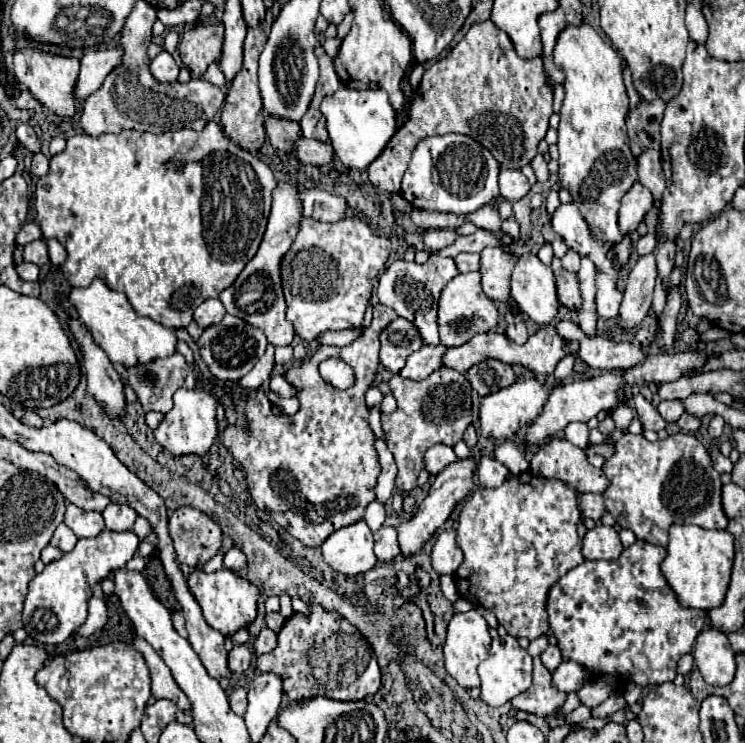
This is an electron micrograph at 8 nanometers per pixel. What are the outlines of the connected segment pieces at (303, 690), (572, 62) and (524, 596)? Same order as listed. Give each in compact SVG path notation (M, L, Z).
M281 594L281 614L289 620L279 632L279 644L269 654L261 654L257 658L257 668L261 672L279 674L289 700L299 702L313 696L363 700L379 690L381 672L377 662L373 662L373 650L359 630L345 618L337 612L327 612L321 606L311 606L311 616L293 614L291 598L287 594Z
M589 24L581 26L567 26L555 46L555 64L565 70L565 100L561 108L561 122L559 122L559 182L563 188L569 190L573 202L579 206L581 216L589 224L591 234L607 244L615 244L623 238L617 226L617 212L621 206L621 198L625 192L637 182L637 160L631 154L627 142L627 126L625 118L629 112L629 98L623 86L623 72L621 72L621 58L613 50L609 42L605 42Z
M529 472L525 474L519 474L519 476L511 476L507 478L501 486L497 488L479 488L473 492L473 496L467 500L467 504L463 506L461 514L459 514L459 524L457 524L457 544L459 548L463 550L465 558L463 558L463 564L455 570L455 584L457 584L457 592L461 598L465 598L467 602L473 602L473 604L479 604L483 608L489 608L499 624L507 630L507 634L511 634L513 638L529 638L529 640L535 640L539 638L541 634L545 634L549 630L549 620L547 620L547 610L545 610L545 600L547 600L547 592L549 588L563 576L567 574L571 568L579 566L585 562L583 554L581 554L581 538L577 536L577 524L581 522L581 512L579 512L579 506L577 506L577 492L571 490L565 482L561 480L549 480L549 478L543 478L543 476L533 476Z

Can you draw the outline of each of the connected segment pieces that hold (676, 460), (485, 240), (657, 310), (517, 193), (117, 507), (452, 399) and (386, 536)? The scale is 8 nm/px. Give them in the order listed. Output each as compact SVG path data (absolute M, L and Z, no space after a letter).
M677 432L657 442L649 442L643 434L625 434L615 442L615 454L607 458L603 472L611 482L603 494L605 508L623 528L633 530L637 540L645 540L655 546L667 546L669 526L675 522L697 524L701 528L725 528L729 522L721 504L721 474L713 468L707 448L695 438L695 434Z
M477 230L475 234L469 234L469 236L457 236L451 246L445 246L443 250L437 250L435 254L455 258L461 252L481 252L487 246L499 246L499 240L495 238L495 232Z
M657 278L657 286L655 286L655 294L653 294L653 314L659 316L665 308L665 300L667 300L667 294L663 290L663 284L661 284L661 278Z
M501 170L499 174L499 188L501 196L509 202L521 200L529 192L529 182L521 170Z
M113 502L101 514L105 518L107 530L113 530L113 532L129 530L137 518L137 512L133 508L129 508L127 504L113 504Z
M441 366L419 382L405 380L395 374L389 380L389 390L397 400L397 410L381 414L381 428L387 448L393 452L397 462L395 488L397 492L407 494L417 486L417 476L425 468L425 450L439 442L455 446L463 438L465 428L471 424L471 384L465 374L451 370L449 366Z
M391 526L379 528L375 534L375 556L381 562L391 562L399 554L399 544L397 544L397 530Z

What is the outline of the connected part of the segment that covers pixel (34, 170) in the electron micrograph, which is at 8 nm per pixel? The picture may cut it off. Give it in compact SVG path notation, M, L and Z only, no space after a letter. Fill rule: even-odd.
M35 154L33 156L33 166L31 166L31 174L33 176L45 176L49 170L49 158L45 154Z

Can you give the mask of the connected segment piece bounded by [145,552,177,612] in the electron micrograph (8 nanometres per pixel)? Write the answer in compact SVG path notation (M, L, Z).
M153 552L151 556L145 558L145 578L151 586L151 592L155 594L155 598L159 602L163 602L163 606L167 606L169 612L175 612L177 610L177 600L171 592L171 584L169 584L169 578L165 576L163 572L163 566L161 566L161 560L159 560L159 554Z

